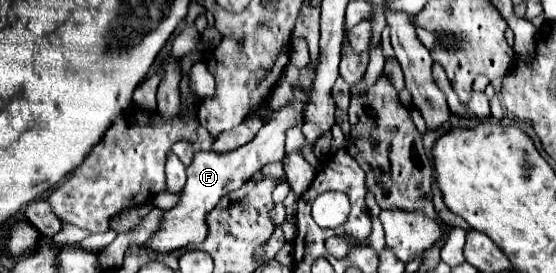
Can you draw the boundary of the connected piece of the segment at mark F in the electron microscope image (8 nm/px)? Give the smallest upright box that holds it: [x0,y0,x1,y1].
[144,81,310,253]

